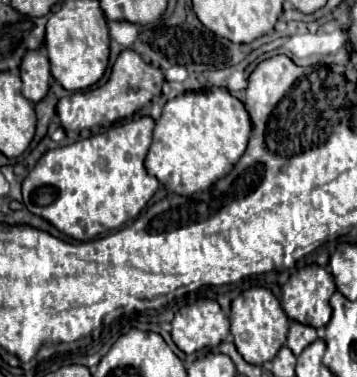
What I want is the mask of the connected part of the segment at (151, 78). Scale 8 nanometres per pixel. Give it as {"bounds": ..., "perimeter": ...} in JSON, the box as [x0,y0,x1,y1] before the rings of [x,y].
{"bounds":[56,49,164,133],"perimeter":[[[124,49],[118,55],[116,63],[112,65],[112,73],[104,85],[62,97],[56,105],[56,113],[60,117],[60,125],[64,131],[80,133],[84,129],[92,129],[104,123],[116,123],[120,119],[132,117],[138,109],[148,105],[152,97],[162,93],[162,85],[164,85],[164,75],[160,69],[144,63],[136,51]]]}

